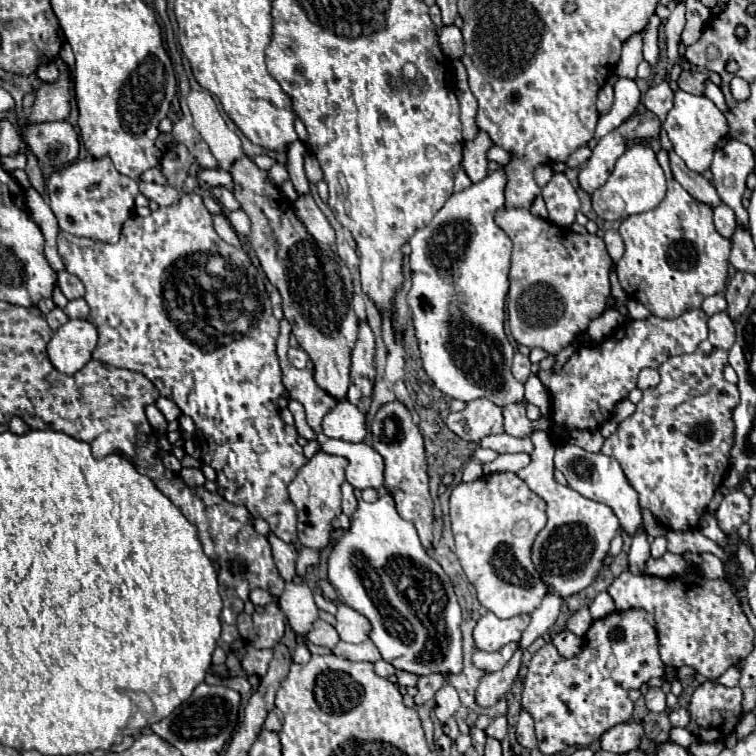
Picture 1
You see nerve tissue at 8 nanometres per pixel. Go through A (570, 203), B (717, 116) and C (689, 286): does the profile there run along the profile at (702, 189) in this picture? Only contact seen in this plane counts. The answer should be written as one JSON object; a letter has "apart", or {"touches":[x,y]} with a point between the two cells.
{"A":"apart","B":{"touches":[685,163]},"C":{"touches":[691,195]}}

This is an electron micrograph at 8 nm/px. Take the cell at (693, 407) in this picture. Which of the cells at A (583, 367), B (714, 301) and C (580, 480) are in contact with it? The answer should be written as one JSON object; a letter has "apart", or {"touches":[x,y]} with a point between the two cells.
{"A":{"touches":[693,351]},"B":{"touches":[716,313]},"C":{"touches":[624,475]}}

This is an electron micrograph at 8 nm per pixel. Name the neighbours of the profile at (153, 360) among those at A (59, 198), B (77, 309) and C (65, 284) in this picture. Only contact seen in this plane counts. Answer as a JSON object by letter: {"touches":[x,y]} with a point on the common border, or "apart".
{"A":{"touches":[97,239]},"B":{"touches":[88,307]},"C":{"touches":[78,279]}}

